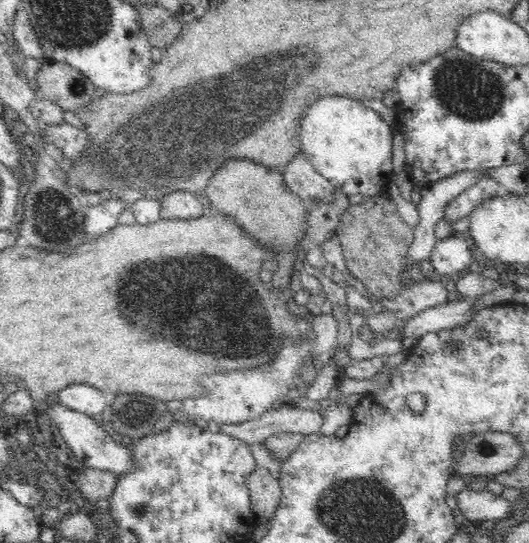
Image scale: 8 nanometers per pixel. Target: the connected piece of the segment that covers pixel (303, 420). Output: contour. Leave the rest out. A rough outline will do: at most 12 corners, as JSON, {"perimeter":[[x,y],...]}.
{"perimeter":[[278,405],[260,418],[219,424],[219,431],[248,445],[275,433],[320,432],[318,409]]}

